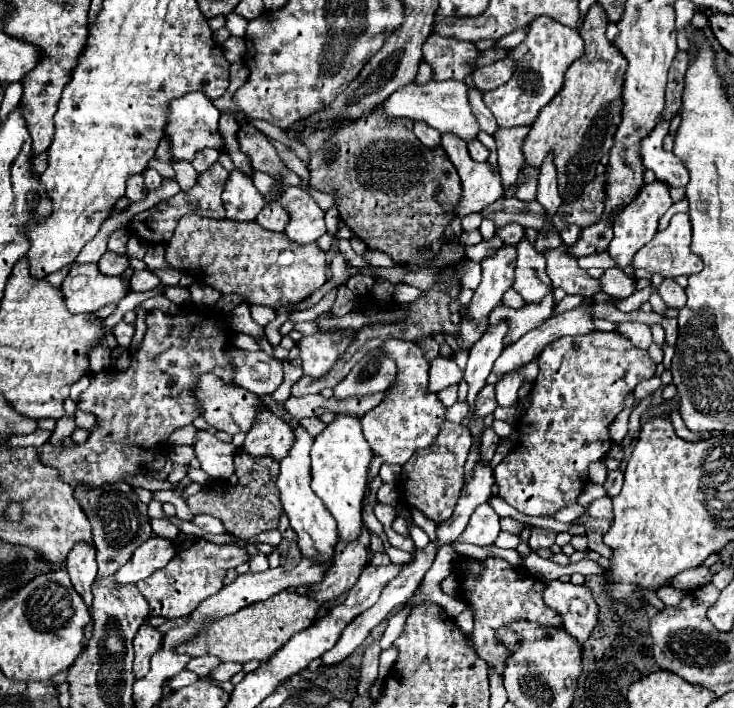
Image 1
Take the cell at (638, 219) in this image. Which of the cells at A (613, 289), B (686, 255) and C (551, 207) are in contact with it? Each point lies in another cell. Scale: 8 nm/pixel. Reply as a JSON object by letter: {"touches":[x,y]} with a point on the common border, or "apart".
{"A":{"touches":[625,273]},"B":{"touches":[639,249]},"C":"apart"}

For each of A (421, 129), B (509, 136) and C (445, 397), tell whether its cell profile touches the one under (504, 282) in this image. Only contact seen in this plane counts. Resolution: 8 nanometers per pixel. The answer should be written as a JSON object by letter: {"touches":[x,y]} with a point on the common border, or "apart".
{"A":"apart","B":"apart","C":"apart"}

